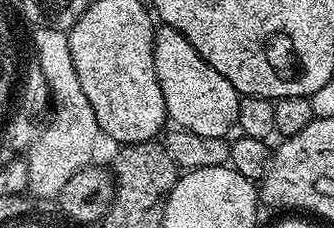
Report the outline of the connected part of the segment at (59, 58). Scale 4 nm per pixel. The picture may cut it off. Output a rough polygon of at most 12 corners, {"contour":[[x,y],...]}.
{"contour":[[62,29],[35,32],[51,122],[30,146],[26,192],[58,198],[101,134]]}

